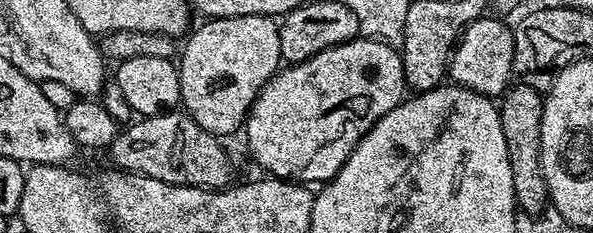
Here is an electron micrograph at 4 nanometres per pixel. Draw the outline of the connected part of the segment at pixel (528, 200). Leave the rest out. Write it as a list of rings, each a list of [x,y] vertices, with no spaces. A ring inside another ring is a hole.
[[[514,83],[500,97],[499,111],[503,122],[503,138],[507,138],[507,154],[511,158],[511,182],[515,182],[515,198],[517,207],[526,216],[540,216],[549,204],[547,182],[543,178],[543,162],[541,161],[541,127],[543,126],[543,106],[545,101],[542,93],[536,92],[529,84]]]

